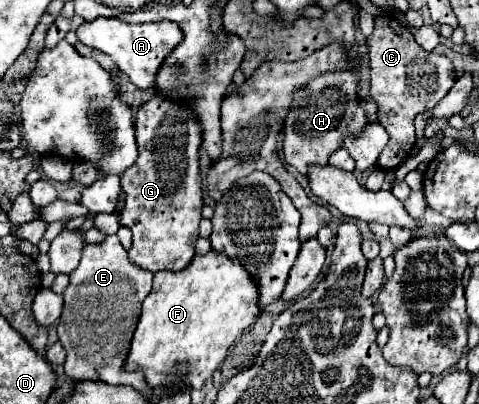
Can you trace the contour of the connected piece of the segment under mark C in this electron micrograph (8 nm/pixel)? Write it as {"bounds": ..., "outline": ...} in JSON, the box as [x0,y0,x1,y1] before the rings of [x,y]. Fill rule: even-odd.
{"bounds":[368,17,456,171],"outline":[[[378,17],[374,21],[374,33],[368,39],[370,49],[370,95],[378,103],[378,115],[386,127],[390,141],[378,157],[378,165],[388,171],[396,169],[412,151],[416,143],[414,117],[424,111],[432,111],[436,103],[446,97],[456,81],[452,61],[446,55],[436,55],[422,49],[414,35],[400,25],[394,17]]]}

